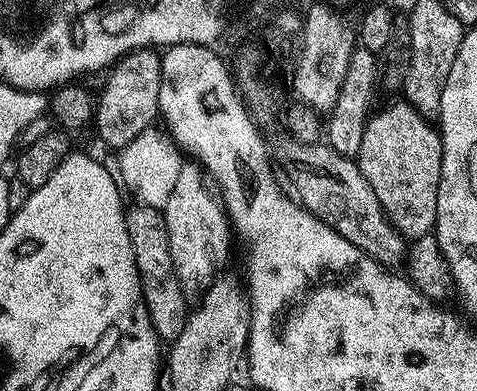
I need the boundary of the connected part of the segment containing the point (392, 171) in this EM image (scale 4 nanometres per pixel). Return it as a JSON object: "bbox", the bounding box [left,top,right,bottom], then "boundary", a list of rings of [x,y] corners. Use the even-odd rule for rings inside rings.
{"bbox":[355,101,441,240],"boundary":[[[408,101],[393,103],[381,112],[370,114],[363,129],[363,145],[355,160],[375,189],[385,215],[406,240],[430,234],[437,225],[437,202],[441,180],[441,133],[426,116],[420,115]]]}

